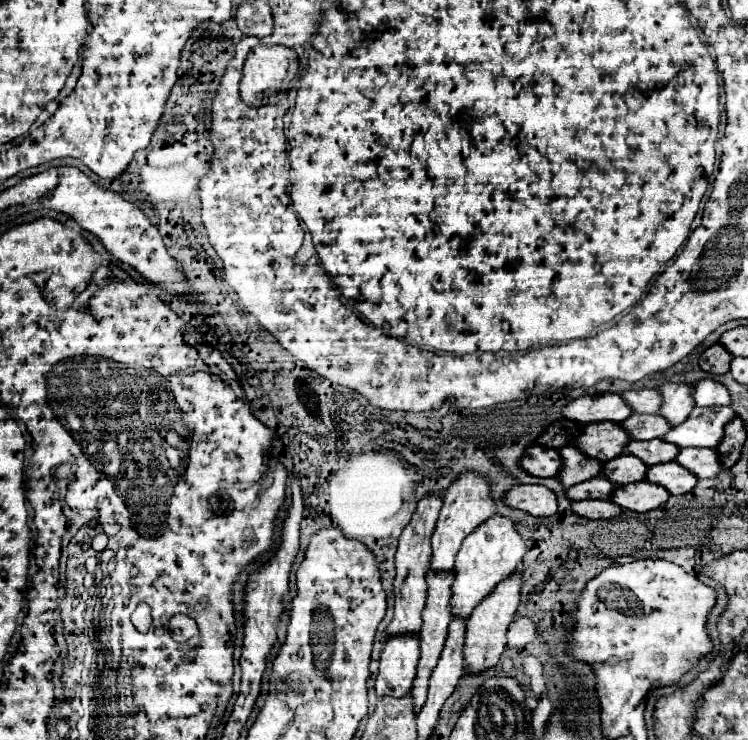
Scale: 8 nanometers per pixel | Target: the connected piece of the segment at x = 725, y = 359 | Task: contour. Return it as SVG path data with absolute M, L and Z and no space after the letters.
M716 342L702 352L700 368L712 374L726 374L730 370L730 360L732 360L732 354L720 342Z

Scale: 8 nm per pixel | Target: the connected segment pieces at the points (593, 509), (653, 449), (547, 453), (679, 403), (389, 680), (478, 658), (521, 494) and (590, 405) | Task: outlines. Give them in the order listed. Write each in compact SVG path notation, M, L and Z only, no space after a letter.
M582 500L582 502L572 502L572 510L578 516L590 518L590 520L606 520L622 514L622 508L618 504L612 504L612 500Z
M662 438L656 440L632 440L626 446L626 454L634 454L638 456L644 464L654 466L654 464L662 464L662 462L672 462L676 458L676 452L680 448L676 448L676 444L668 444Z
M534 444L530 448L530 454L524 456L520 464L532 476L558 476L562 468L562 456L560 456L560 450Z
M668 382L668 384L660 386L660 392L664 396L660 416L664 416L672 426L682 424L690 416L692 408L696 406L696 404L692 404L692 384Z
M416 634L388 636L382 656L380 656L376 694L396 696L396 698L406 696L416 676L418 656L420 656L420 648L418 648Z
M516 570L508 580L502 580L496 584L492 590L492 596L486 596L478 606L476 612L472 612L472 618L468 620L466 626L466 646L464 646L464 658L466 658L466 668L470 672L482 672L486 668L492 668L498 664L500 654L506 646L506 632L510 622L514 620L516 608L520 604L520 590L522 590L522 572Z
M516 486L506 494L506 504L542 518L558 512L556 494L544 486Z
M600 394L600 396L582 396L578 400L572 400L562 414L570 420L582 422L582 424L592 424L592 422L624 422L630 414L632 408L624 404L624 398L620 394Z

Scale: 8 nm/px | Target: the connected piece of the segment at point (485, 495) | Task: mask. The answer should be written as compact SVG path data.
M462 472L460 478L456 478L448 492L444 492L444 506L440 512L440 518L436 522L436 530L432 534L432 560L430 560L430 570L452 570L456 554L460 550L460 544L464 538L486 518L490 518L496 512L496 502L492 500L492 494L488 492L490 484L486 482L486 476L480 476L478 472Z

